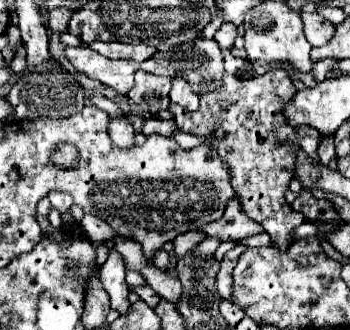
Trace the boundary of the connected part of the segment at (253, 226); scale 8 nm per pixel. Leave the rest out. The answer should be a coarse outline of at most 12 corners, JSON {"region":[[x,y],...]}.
{"region":[[232,197],[218,221],[202,227],[206,237],[242,241],[264,231]]}

